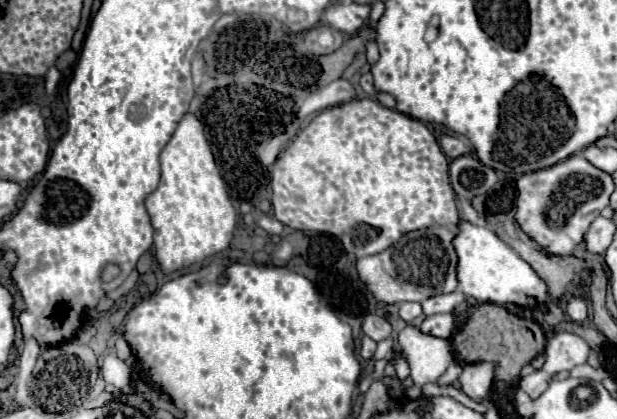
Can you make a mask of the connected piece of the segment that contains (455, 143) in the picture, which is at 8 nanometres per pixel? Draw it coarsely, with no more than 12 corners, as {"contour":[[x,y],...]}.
{"contour":[[441,136],[441,148],[451,160],[475,152],[465,140]]}

